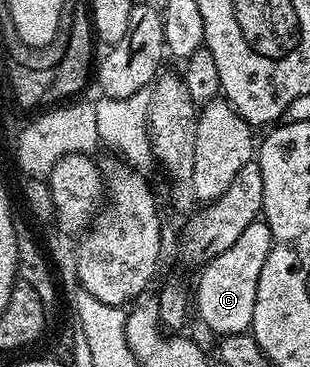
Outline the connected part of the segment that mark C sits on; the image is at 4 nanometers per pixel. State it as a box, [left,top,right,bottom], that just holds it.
[193,218,271,337]

